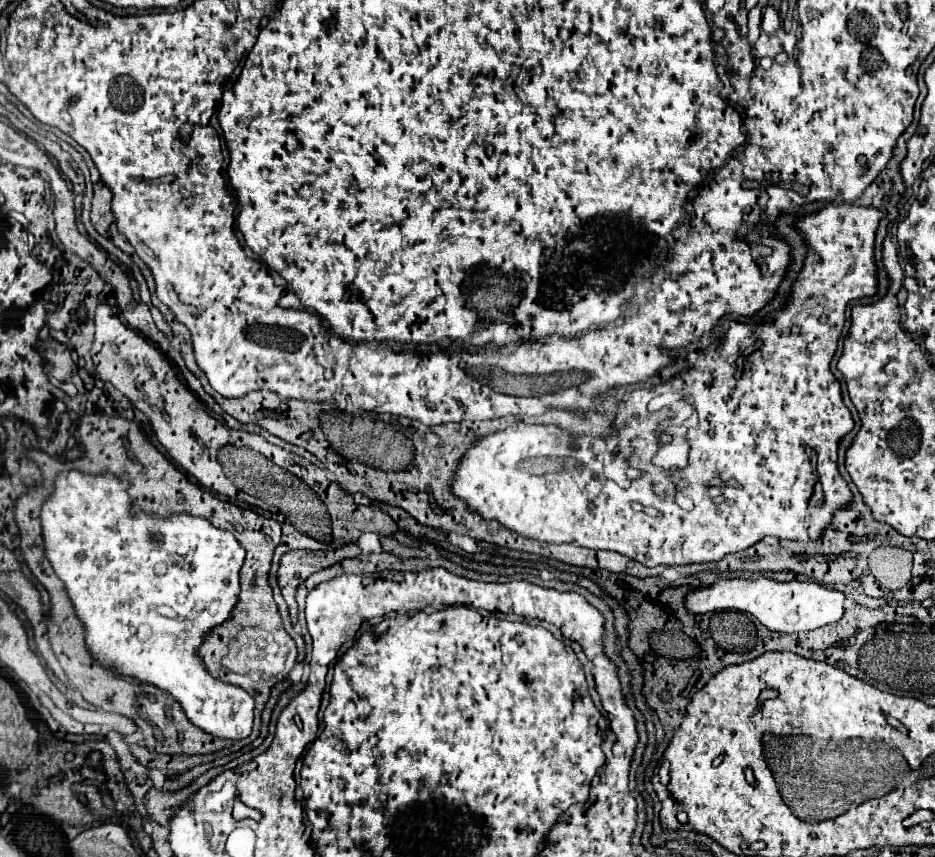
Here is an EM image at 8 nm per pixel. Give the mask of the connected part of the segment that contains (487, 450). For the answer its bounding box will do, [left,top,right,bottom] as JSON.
[452,205,884,567]

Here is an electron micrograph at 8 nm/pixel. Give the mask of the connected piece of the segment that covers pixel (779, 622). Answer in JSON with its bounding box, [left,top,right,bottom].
[686,577,844,633]

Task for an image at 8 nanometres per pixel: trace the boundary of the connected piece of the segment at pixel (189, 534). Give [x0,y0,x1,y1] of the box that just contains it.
[42,471,254,739]

